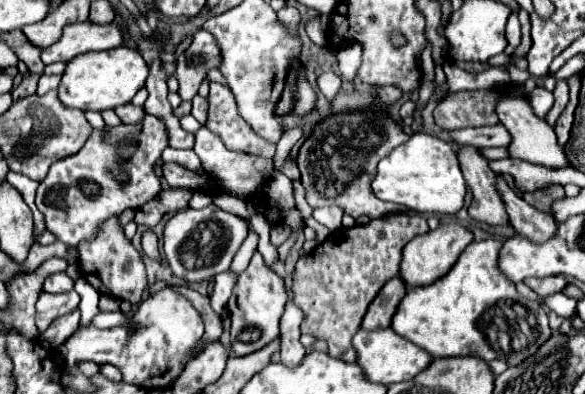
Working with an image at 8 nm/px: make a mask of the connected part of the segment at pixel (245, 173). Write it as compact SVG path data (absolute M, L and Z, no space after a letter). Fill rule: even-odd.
M202 126L198 132L196 132L196 142L194 142L194 148L192 148L198 158L202 160L202 168L214 176L216 180L220 180L222 188L228 192L228 194L234 194L236 198L246 198L248 194L254 192L254 188L258 188L258 184L262 180L266 180L266 176L272 174L272 160L264 160L260 156L250 156L250 154L244 154L244 152L232 152L228 148L224 148L222 140L214 134L214 132L208 132L206 126Z

